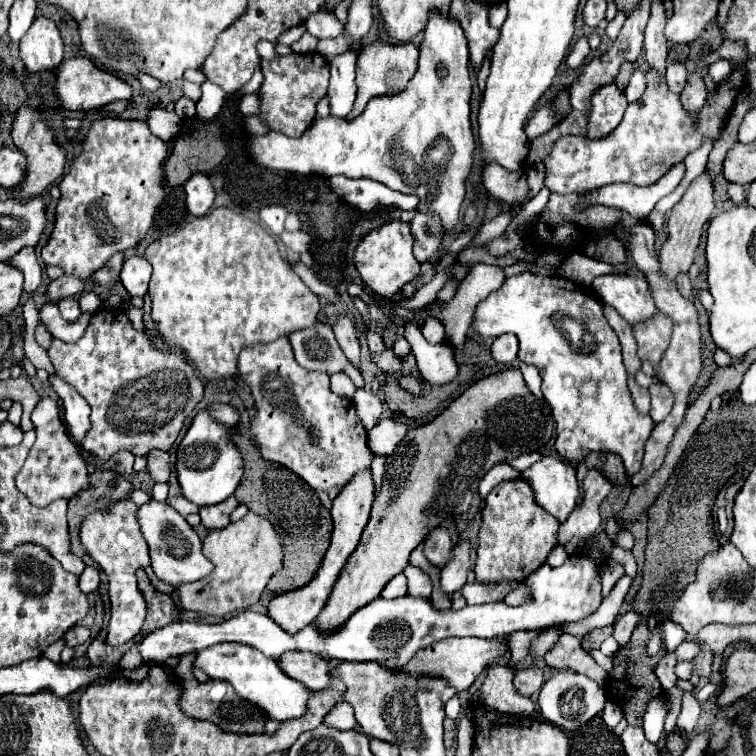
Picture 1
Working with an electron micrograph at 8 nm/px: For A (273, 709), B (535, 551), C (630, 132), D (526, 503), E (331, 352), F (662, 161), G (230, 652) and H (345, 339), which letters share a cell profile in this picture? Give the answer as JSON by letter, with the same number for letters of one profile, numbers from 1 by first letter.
{"A":1,"B":2,"C":3,"D":2,"E":4,"F":3,"G":1,"H":5}

